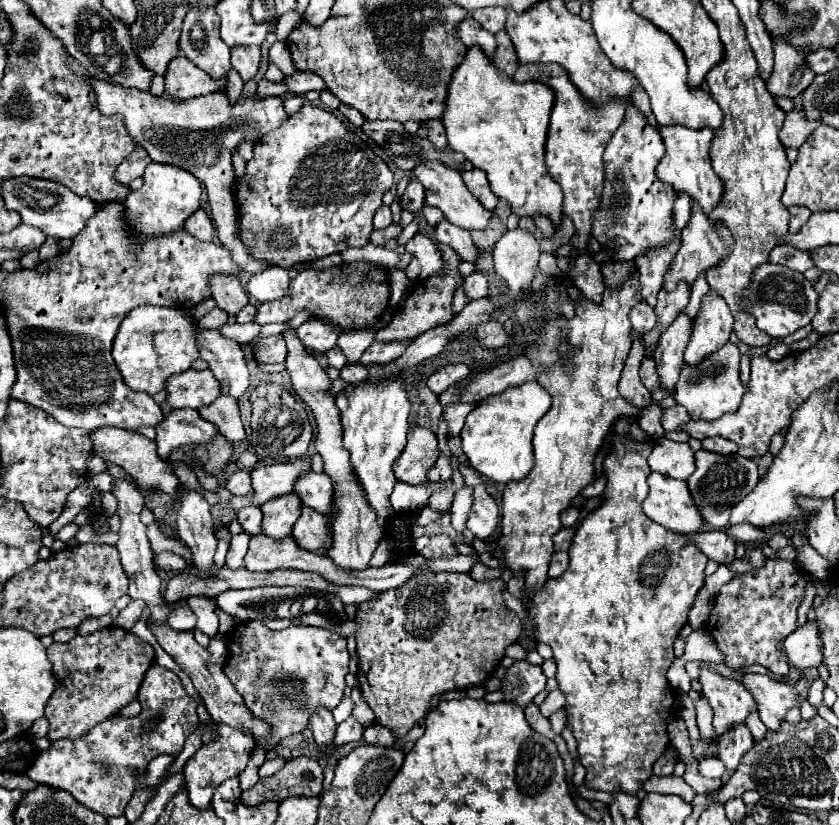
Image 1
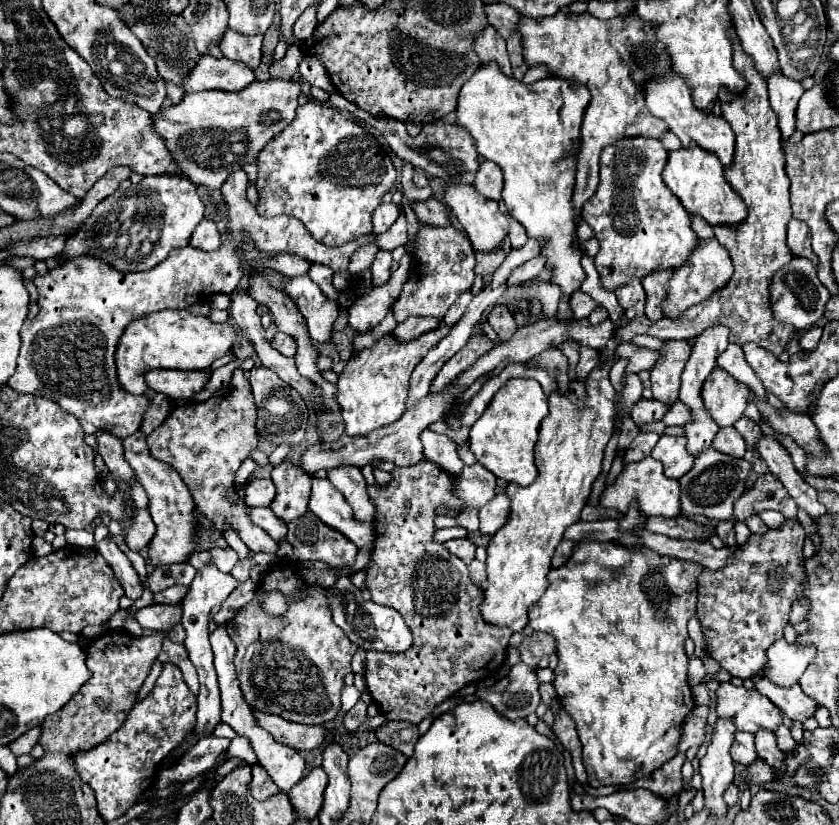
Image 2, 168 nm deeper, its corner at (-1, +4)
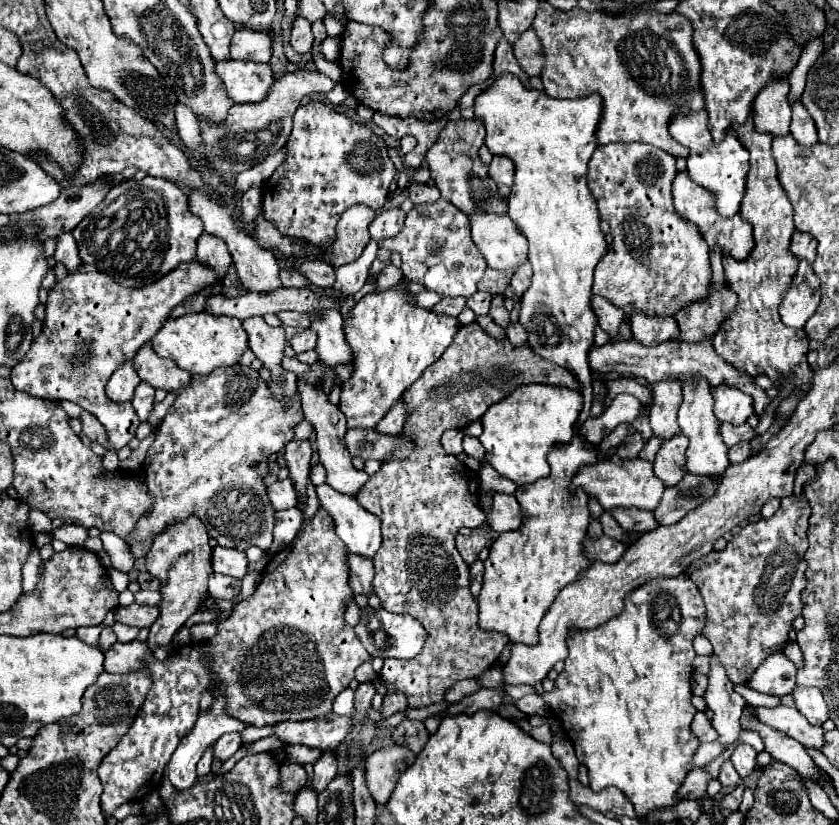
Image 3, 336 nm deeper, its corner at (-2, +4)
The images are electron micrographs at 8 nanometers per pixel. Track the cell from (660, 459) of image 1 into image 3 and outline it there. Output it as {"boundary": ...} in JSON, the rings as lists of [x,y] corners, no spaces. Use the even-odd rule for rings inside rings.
{"boundary":[[[676,434],[672,440],[666,440],[660,446],[654,460],[654,474],[664,482],[664,486],[676,486],[686,474],[686,458],[684,452],[688,448],[688,438],[684,434]]]}

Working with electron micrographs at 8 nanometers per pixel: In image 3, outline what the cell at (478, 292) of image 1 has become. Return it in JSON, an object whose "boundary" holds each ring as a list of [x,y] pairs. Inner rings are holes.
{"boundary":[[[396,284],[388,290],[366,294],[360,302],[356,302],[344,322],[346,342],[354,352],[354,372],[342,388],[340,402],[340,410],[348,420],[348,428],[374,428],[384,418],[384,414],[400,400],[400,396],[422,376],[422,372],[442,356],[458,328],[458,318],[436,314],[430,308],[420,308],[412,300],[412,294],[406,290],[406,284]]]}

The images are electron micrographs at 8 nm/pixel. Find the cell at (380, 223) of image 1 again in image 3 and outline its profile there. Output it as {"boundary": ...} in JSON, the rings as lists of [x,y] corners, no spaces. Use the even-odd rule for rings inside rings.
{"boundary":[[[388,208],[378,212],[378,216],[370,224],[370,238],[374,242],[380,242],[382,238],[390,238],[398,234],[404,226],[406,212],[402,208]]]}

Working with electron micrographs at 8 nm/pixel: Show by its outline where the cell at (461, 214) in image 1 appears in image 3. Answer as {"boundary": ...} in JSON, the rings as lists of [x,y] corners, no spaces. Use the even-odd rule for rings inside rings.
{"boundary":[[[472,214],[472,238],[486,258],[488,268],[516,274],[528,258],[526,236],[514,226],[508,214]]]}

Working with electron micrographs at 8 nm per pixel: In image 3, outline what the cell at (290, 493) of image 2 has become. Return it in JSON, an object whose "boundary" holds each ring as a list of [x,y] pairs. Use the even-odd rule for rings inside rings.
{"boundary":[[[290,440],[284,448],[284,456],[288,462],[290,478],[294,480],[298,494],[304,498],[306,482],[310,476],[310,456],[312,456],[310,442],[308,440]]]}

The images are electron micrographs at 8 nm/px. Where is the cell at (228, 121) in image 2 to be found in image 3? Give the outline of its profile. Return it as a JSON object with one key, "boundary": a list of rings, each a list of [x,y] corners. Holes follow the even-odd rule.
{"boundary":[[[304,68],[298,72],[290,72],[274,82],[266,100],[258,104],[234,104],[224,122],[206,124],[204,120],[198,118],[204,138],[204,150],[196,154],[204,156],[210,168],[214,168],[220,174],[240,174],[250,166],[256,166],[258,162],[262,162],[262,158],[274,154],[286,144],[292,130],[292,116],[304,96],[310,96],[312,92],[318,90],[330,92],[332,88],[334,88],[334,80],[320,74],[318,70]]]}

